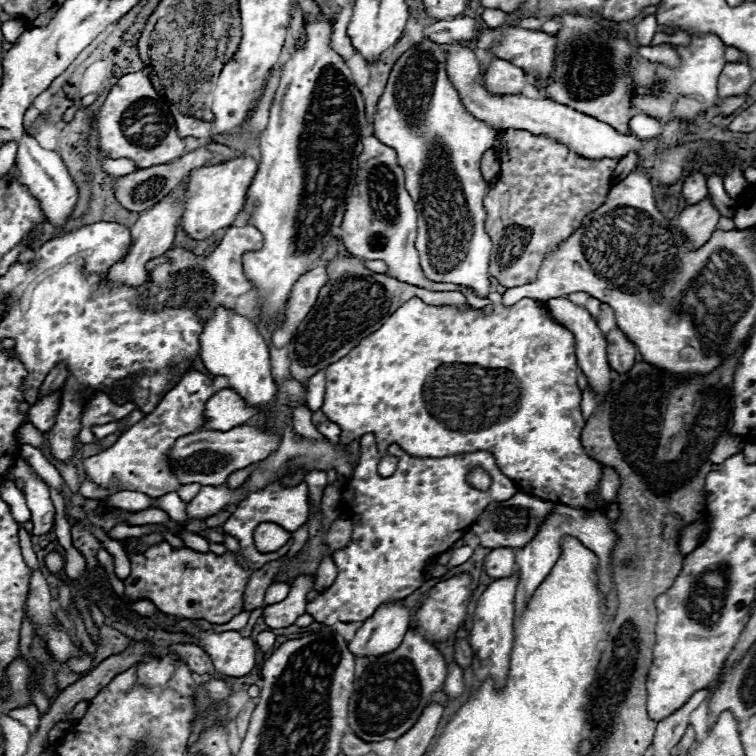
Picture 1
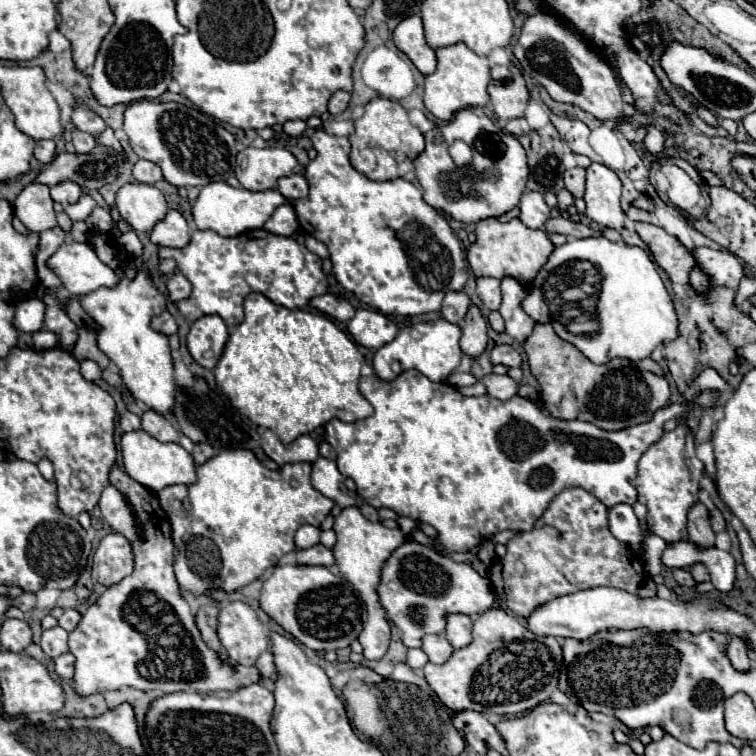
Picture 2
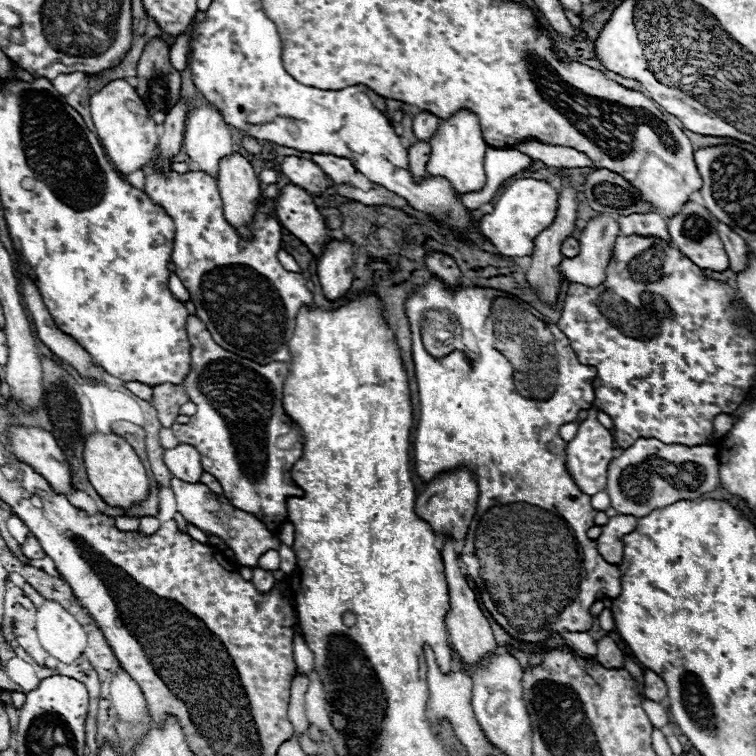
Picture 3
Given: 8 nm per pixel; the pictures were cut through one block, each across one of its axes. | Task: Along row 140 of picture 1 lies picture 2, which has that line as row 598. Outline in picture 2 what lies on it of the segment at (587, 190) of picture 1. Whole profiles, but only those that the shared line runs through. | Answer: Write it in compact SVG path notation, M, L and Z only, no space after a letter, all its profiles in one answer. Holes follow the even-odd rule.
M582 488L562 490L548 504L544 516L536 522L536 526L530 532L516 534L514 538L510 538L506 544L506 556L496 560L492 574L494 574L494 590L500 596L500 600L506 604L508 610L512 610L516 616L522 616L522 618L528 618L536 608L540 608L546 602L564 594L572 594L582 588L614 586L630 594L636 594L640 584L646 578L640 558L630 548L626 548L626 544L622 544L610 534L608 508Z

